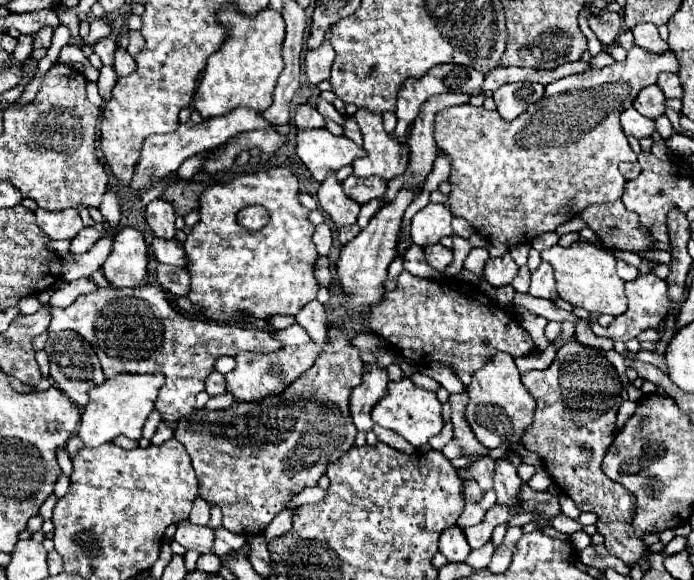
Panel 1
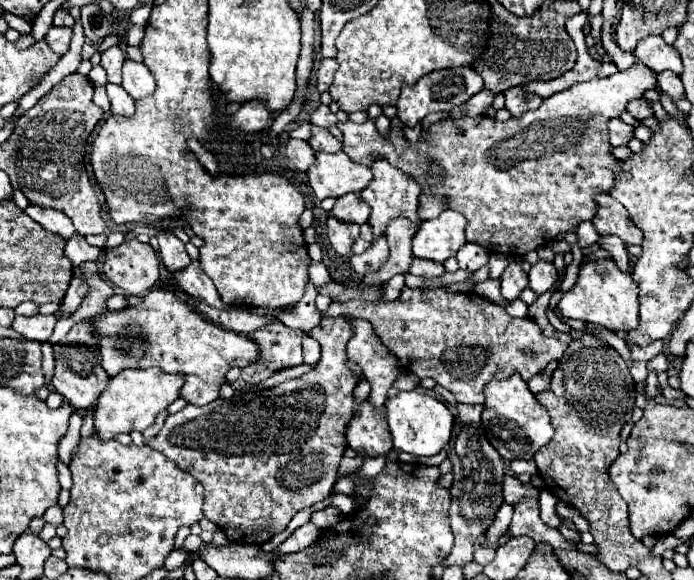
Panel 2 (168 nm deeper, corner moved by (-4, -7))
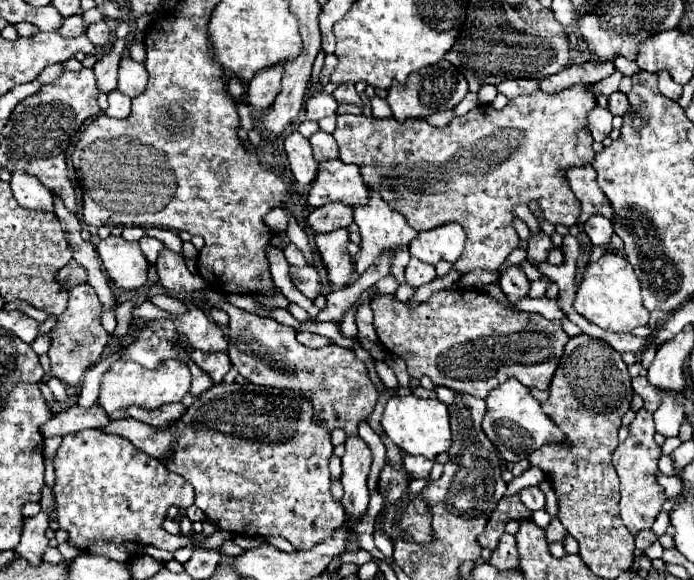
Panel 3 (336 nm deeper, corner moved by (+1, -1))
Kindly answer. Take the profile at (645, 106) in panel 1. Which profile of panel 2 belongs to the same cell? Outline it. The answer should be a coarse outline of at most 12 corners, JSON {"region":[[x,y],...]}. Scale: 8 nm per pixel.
{"region":[[644,98],[628,102],[626,112],[636,120],[654,116]]}

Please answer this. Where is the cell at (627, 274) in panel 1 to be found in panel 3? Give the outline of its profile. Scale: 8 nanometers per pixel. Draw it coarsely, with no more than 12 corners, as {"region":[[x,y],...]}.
{"region":[[595,214],[585,222],[593,246],[609,248],[613,226]]}

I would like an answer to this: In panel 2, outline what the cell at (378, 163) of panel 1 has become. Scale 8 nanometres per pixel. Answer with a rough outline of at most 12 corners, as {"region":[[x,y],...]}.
{"region":[[388,162],[360,198],[370,206],[374,240],[394,218],[420,226],[420,186]]}

